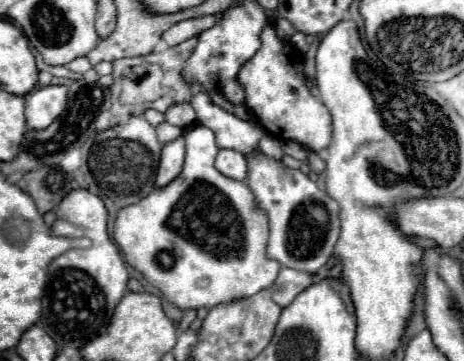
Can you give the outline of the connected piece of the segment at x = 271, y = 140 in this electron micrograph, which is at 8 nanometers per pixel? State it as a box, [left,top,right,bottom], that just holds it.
[259,134,283,160]

